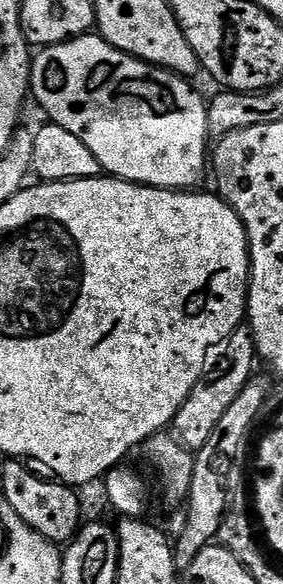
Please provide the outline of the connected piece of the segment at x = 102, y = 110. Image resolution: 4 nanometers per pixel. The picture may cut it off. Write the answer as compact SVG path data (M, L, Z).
M86 34L40 49L31 60L29 83L32 99L41 103L42 110L49 115L46 117L75 134L99 158L110 177L143 184L146 188L193 190L200 185L197 183L201 175L204 172L206 175L207 149L211 144L207 100L189 85L192 83L186 77L120 52L99 34Z

